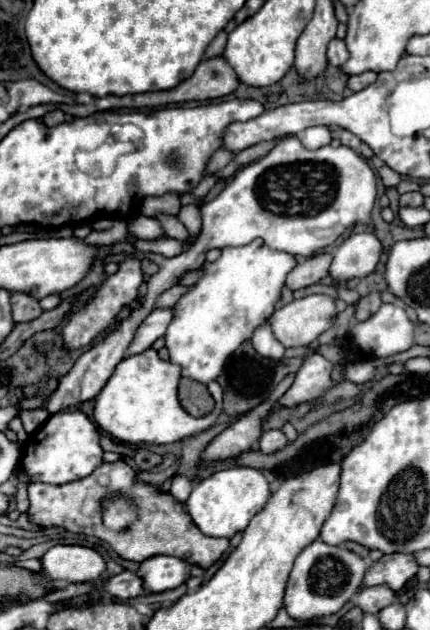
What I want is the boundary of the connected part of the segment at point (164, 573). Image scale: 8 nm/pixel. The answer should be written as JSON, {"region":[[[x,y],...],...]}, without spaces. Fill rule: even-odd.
{"region":[[[157,555],[145,559],[137,571],[145,581],[145,589],[151,593],[161,593],[179,587],[189,579],[189,565],[179,557]]]}

